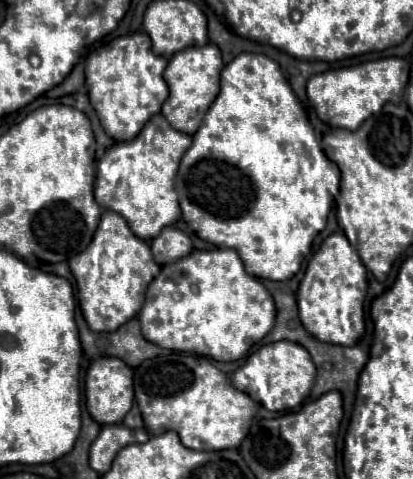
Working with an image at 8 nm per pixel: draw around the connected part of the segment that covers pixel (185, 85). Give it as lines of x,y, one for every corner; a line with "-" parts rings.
214,43
204,47
190,47
182,53
176,53
164,71
164,79
170,87
170,95
162,105
162,115
170,121
170,125
186,135
194,135
198,125
202,123
204,113
208,111
210,103
216,99
220,89
220,71
222,71
222,55

